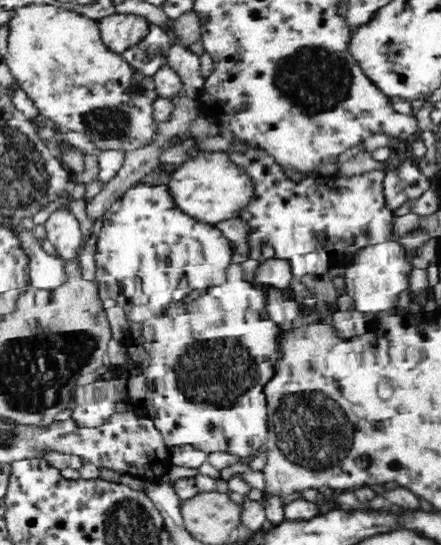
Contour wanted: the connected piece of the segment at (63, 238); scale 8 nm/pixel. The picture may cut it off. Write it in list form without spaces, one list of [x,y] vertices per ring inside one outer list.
[[[62,207],[53,211],[44,223],[46,239],[56,247],[61,259],[67,261],[75,255],[75,249],[79,247],[82,232],[79,230],[79,221],[71,213],[71,209]]]

